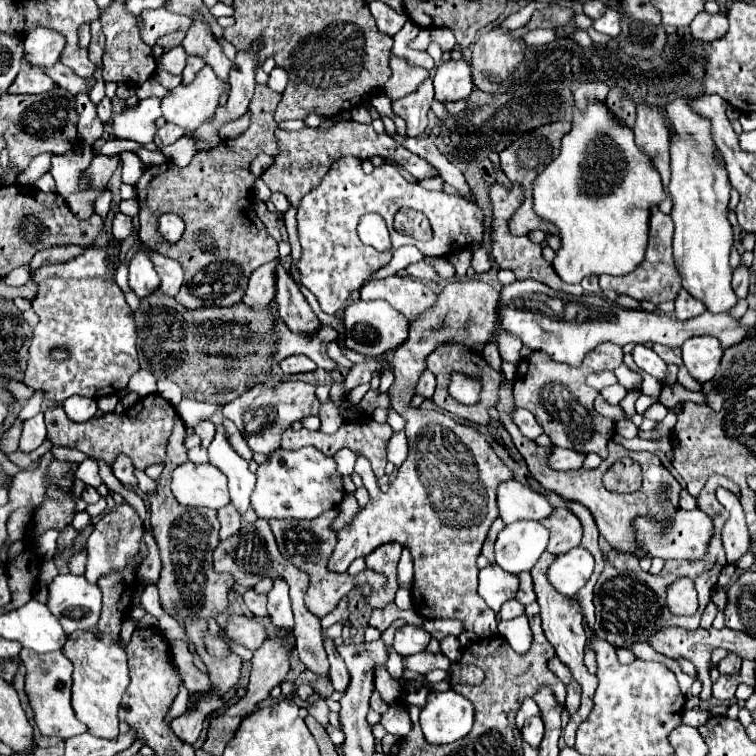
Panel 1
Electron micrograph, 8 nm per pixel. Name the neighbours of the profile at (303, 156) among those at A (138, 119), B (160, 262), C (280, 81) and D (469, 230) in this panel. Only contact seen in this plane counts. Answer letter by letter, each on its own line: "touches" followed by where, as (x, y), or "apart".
A: apart
B: apart
C: apart
D: touches (325, 172)

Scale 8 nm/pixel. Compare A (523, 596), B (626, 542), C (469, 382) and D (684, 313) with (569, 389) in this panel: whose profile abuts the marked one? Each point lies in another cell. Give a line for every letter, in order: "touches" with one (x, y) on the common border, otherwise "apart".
A: apart
B: touches (513, 395)
C: apart
D: apart

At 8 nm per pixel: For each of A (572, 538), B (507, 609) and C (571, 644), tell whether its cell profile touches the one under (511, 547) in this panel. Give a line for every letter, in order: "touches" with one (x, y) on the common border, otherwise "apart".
A: touches (549, 533)
B: apart
C: touches (536, 561)

